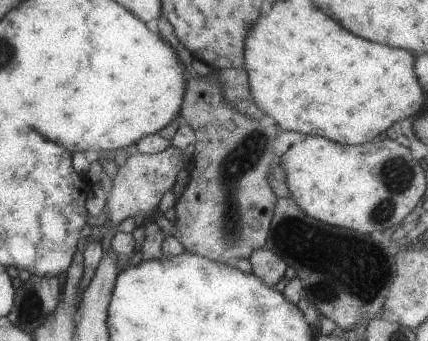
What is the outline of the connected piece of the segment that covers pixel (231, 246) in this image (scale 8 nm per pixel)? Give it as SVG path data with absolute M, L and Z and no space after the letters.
M184 69L184 98L182 98L182 104L180 104L180 119L178 120L178 126L188 126L194 132L195 144L193 153L189 160L188 174L190 180L186 184L186 188L180 198L178 198L172 205L174 209L174 216L176 218L173 225L171 222L163 221L159 219L159 226L161 227L162 233L166 236L172 236L178 240L178 242L184 247L186 253L192 255L198 255L206 258L207 260L212 260L213 262L218 263L232 263L232 259L235 258L248 258L254 250L258 248L263 248L265 244L265 239L267 238L266 230L268 230L268 222L272 219L274 212L274 204L276 204L277 197L272 192L270 184L268 183L268 172L270 168L276 163L279 163L276 152L274 152L274 136L278 134L278 124L270 117L265 116L262 119L256 120L256 118L250 118L250 116L244 116L240 112L236 112L236 109L233 107L226 108L222 104L222 82L218 79L218 71L216 69L211 69L211 71L206 74L206 76L197 76L196 78L189 77L187 71Z

